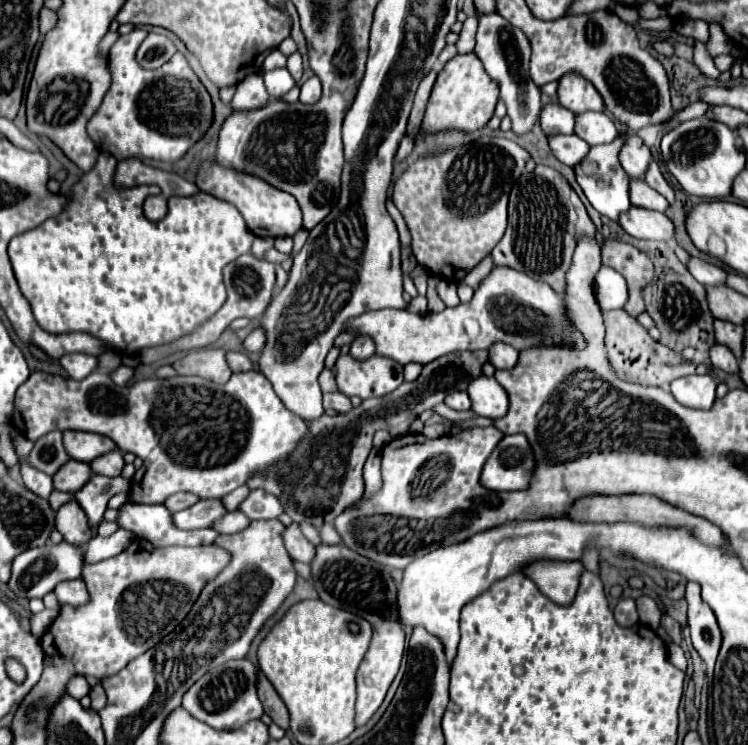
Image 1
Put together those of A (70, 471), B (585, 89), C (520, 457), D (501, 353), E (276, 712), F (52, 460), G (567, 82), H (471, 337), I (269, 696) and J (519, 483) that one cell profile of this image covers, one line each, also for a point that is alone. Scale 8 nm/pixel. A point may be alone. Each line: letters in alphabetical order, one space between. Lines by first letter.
A
B G
C J
D
E I
F
H

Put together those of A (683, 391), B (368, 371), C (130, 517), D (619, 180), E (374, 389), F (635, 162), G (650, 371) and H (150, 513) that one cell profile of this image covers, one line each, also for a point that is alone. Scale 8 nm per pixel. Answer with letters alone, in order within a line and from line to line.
A
B E
C H
D
F
G

